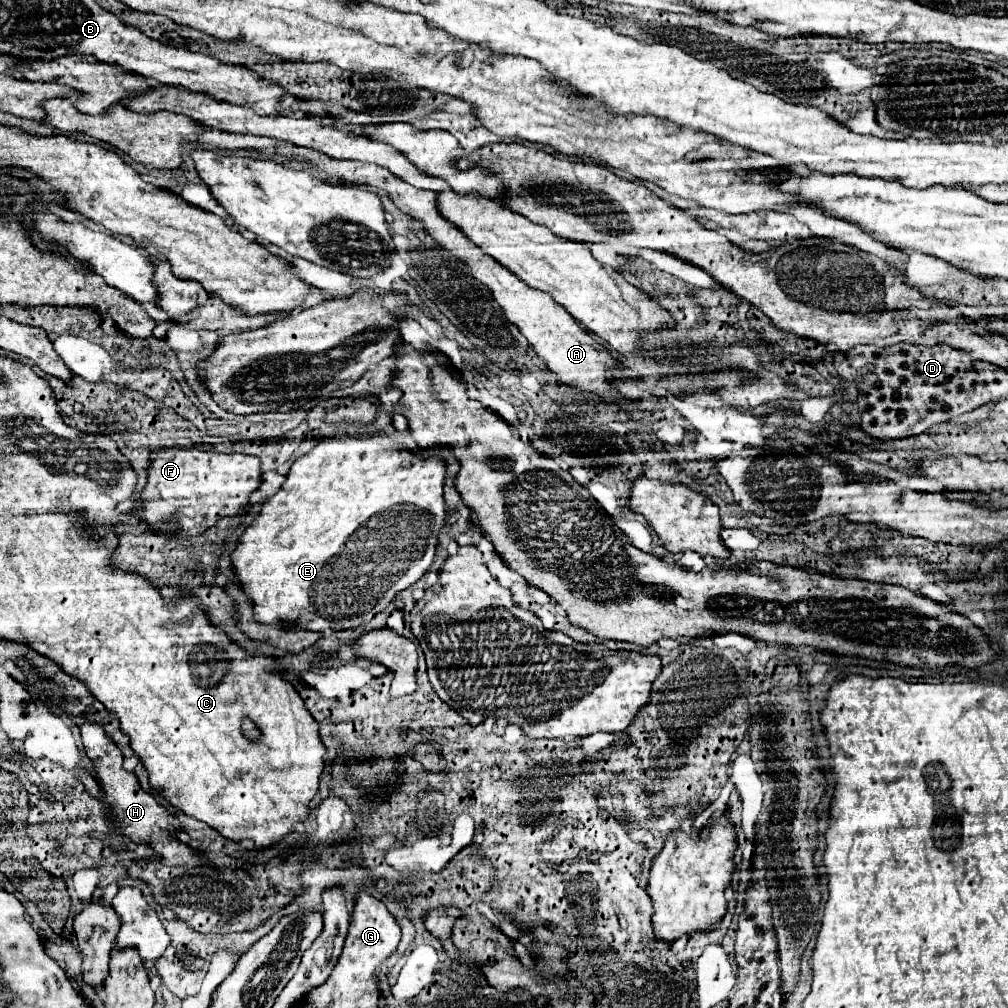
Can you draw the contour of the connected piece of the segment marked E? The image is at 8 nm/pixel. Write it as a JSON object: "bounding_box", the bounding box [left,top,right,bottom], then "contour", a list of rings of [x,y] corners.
{"bounding_box":[230,436,446,632],"contour":[[[380,436],[320,438],[316,442],[316,446],[306,456],[298,458],[292,464],[280,492],[276,492],[272,498],[268,498],[262,504],[262,510],[256,516],[256,520],[240,536],[236,550],[230,554],[230,560],[232,560],[236,582],[242,586],[244,594],[252,602],[256,622],[260,622],[260,624],[284,622],[284,624],[298,626],[298,628],[310,630],[310,632],[326,632],[326,630],[338,632],[338,630],[358,628],[358,626],[368,624],[378,612],[382,612],[396,598],[396,594],[400,590],[414,586],[422,578],[422,574],[428,570],[428,566],[432,564],[436,544],[438,544],[438,532],[444,526],[444,518],[446,518],[446,504],[444,504],[444,496],[442,496],[444,462],[438,456],[422,458],[420,454],[406,452],[406,450],[376,450],[374,438],[380,438]]]}

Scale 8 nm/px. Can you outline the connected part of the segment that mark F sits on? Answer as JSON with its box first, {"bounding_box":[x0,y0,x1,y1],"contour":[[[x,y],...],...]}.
{"bounding_box":[142,448,260,538],"contour":[[[162,448],[152,450],[150,466],[148,466],[148,482],[142,490],[142,522],[148,524],[150,532],[190,538],[206,532],[224,516],[234,516],[240,508],[248,506],[250,494],[260,486],[260,460],[256,456],[246,454],[218,454],[218,452],[202,452],[196,448]]]}

